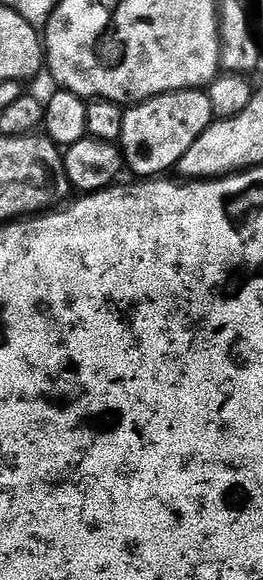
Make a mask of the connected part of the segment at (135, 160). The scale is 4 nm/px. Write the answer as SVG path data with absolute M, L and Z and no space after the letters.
M197 89L195 91L175 91L159 95L153 99L147 99L145 103L138 103L129 106L124 112L122 121L122 137L119 141L119 148L124 153L124 161L129 172L148 179L151 175L164 175L171 172L186 157L186 151L206 133L206 129L214 121L211 109L211 99L208 91Z

